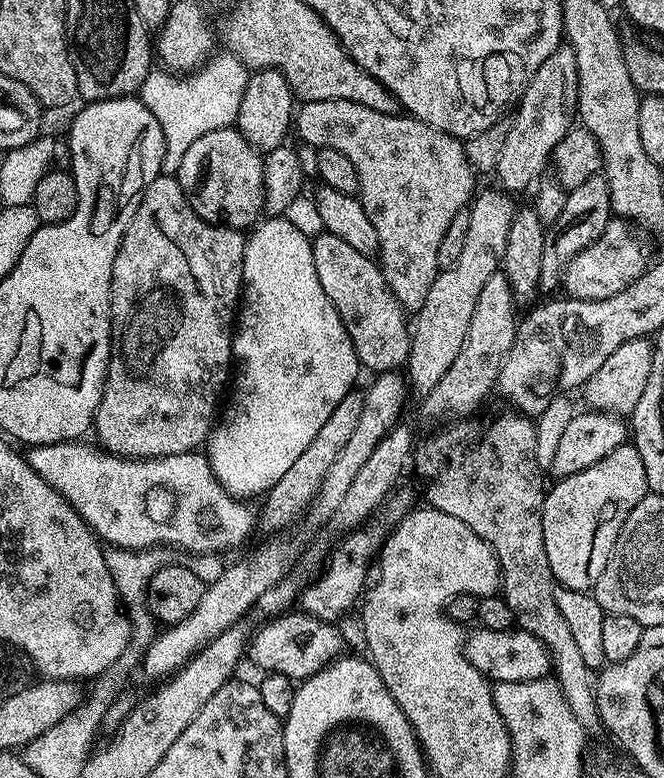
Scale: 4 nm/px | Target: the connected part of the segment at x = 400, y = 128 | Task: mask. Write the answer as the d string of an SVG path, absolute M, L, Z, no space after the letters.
M345 100L301 103L294 116L294 128L295 131L304 132L305 142L312 144L313 149L333 148L350 158L358 176L358 199L377 234L375 247L378 249L378 267L387 291L401 309L409 308L412 314L419 312L438 275L438 246L442 246L442 238L446 238L450 222L454 222L456 215L471 205L478 188L478 176L468 160L465 141L423 124L421 120L370 110L370 106Z

